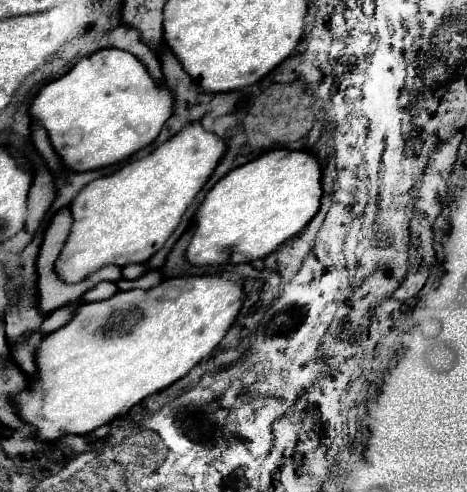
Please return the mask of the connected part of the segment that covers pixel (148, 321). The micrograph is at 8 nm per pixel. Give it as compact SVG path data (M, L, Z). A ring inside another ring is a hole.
M214 273L214 275L202 275L202 277L176 277L176 279L164 279L160 285L148 289L148 291L142 291L142 289L132 289L132 291L118 291L114 297L106 299L106 301L98 301L98 303L80 303L76 307L76 313L74 317L70 319L70 323L66 323L64 327L52 331L50 335L46 335L42 339L42 343L38 345L36 349L36 375L34 377L28 377L28 387L24 391L20 391L16 397L14 397L14 407L16 407L16 413L18 417L30 425L30 427L36 427L34 429L34 435L40 439L40 441L56 441L64 435L86 435L86 433L92 433L94 429L110 423L112 419L124 415L130 411L130 407L134 407L136 403L140 403L142 399L146 399L148 395L152 393L158 393L166 387L170 387L174 381L182 379L196 363L200 363L204 357L208 357L212 353L212 349L220 343L220 339L226 335L226 331L230 329L230 325L234 323L240 307L242 307L242 299L244 299L244 293L242 293L242 283L240 283L240 277L234 275L234 273Z

